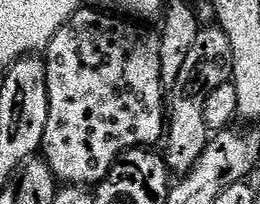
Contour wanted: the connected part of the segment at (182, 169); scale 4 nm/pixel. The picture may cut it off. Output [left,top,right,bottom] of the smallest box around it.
[162,26,234,177]

